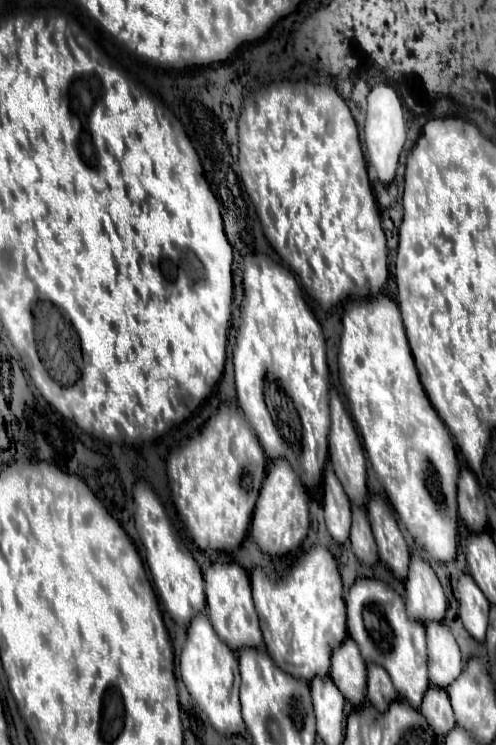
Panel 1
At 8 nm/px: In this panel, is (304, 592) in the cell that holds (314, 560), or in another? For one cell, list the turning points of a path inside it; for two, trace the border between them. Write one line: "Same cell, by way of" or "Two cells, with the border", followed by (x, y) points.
Same cell, by way of (310, 576)

